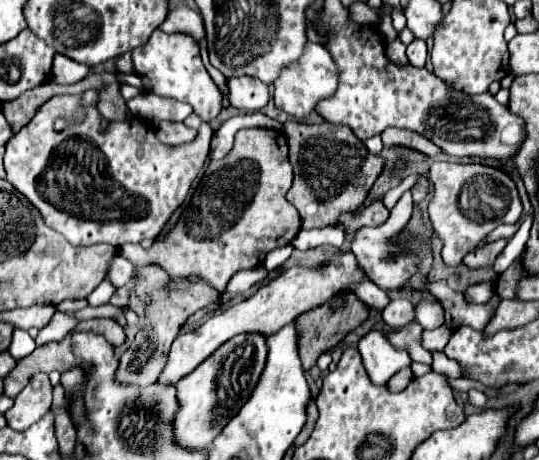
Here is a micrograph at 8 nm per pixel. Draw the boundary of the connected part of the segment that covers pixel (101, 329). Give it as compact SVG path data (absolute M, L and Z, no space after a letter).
M96 319L96 321L90 321L92 325L88 325L88 329L94 329L98 333L102 333L114 347L122 345L126 335L124 335L124 327L118 325L114 319Z

